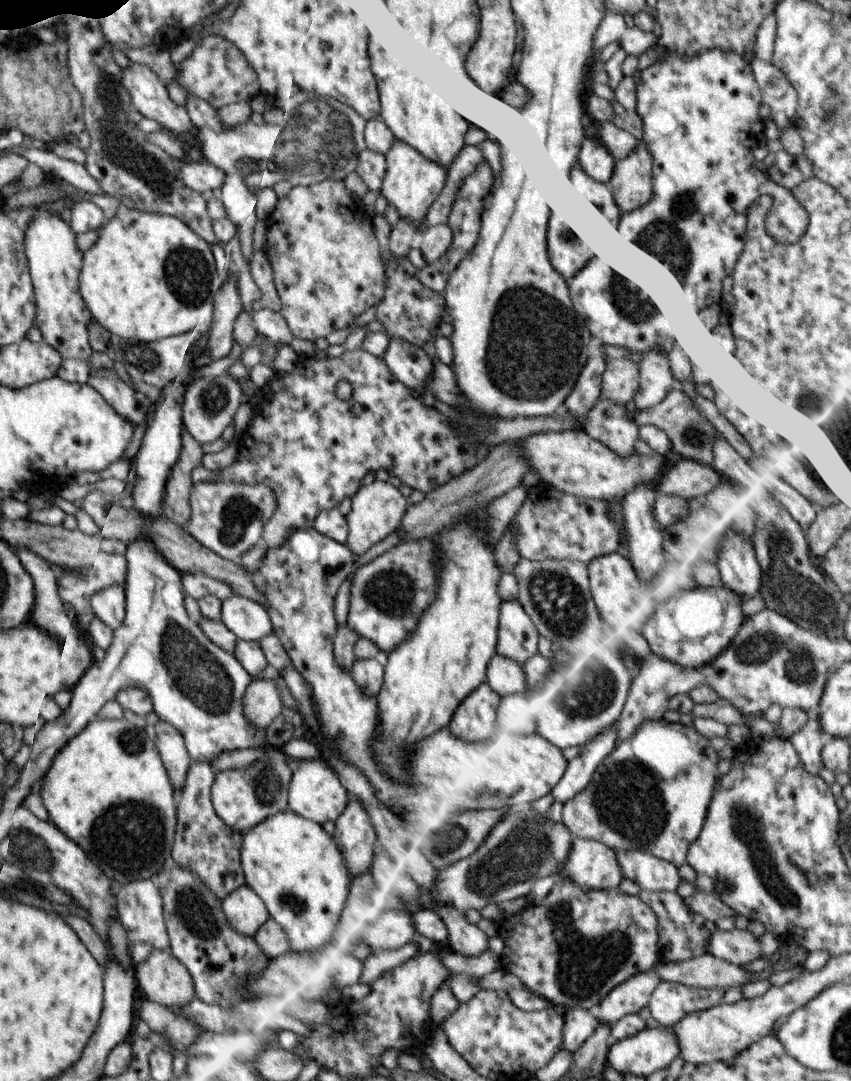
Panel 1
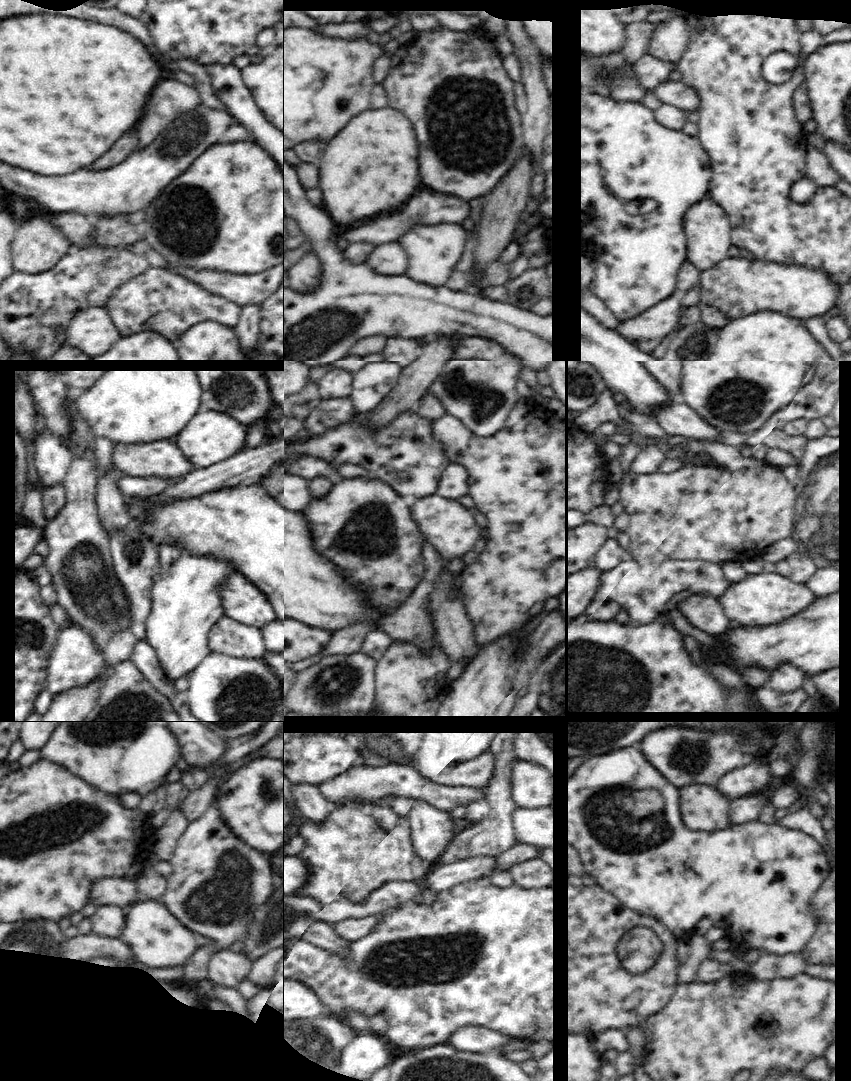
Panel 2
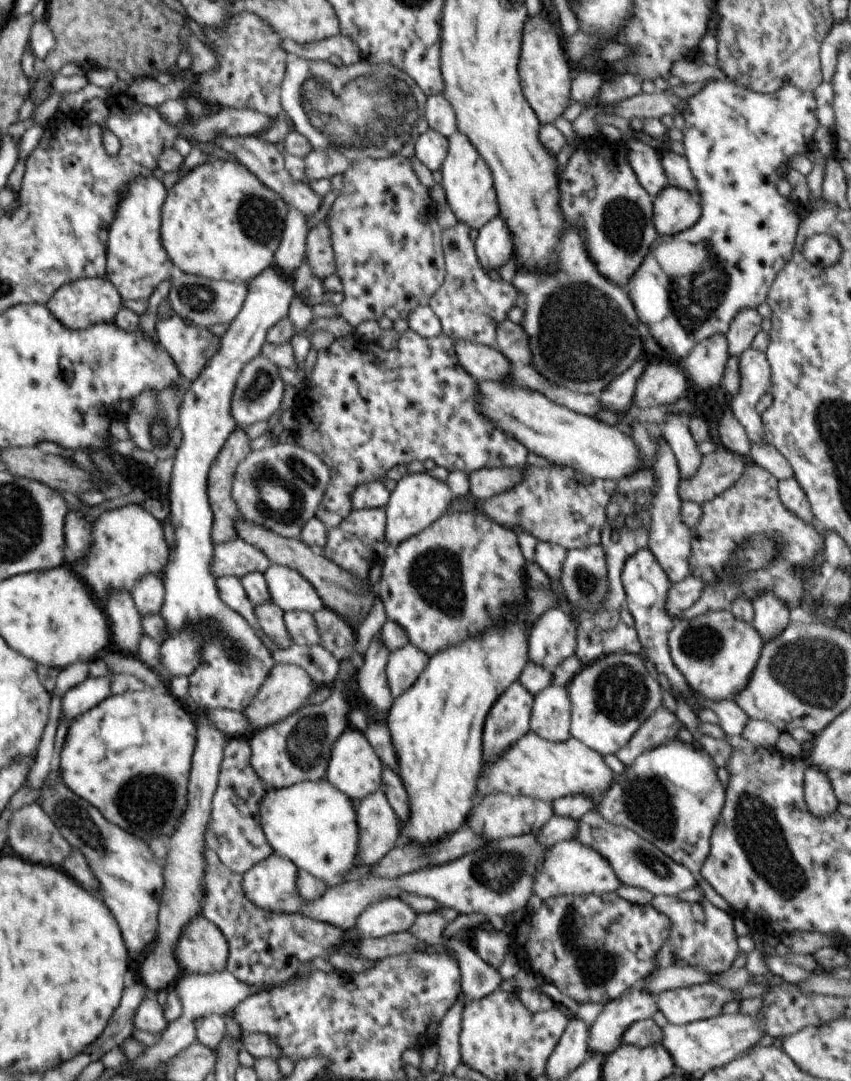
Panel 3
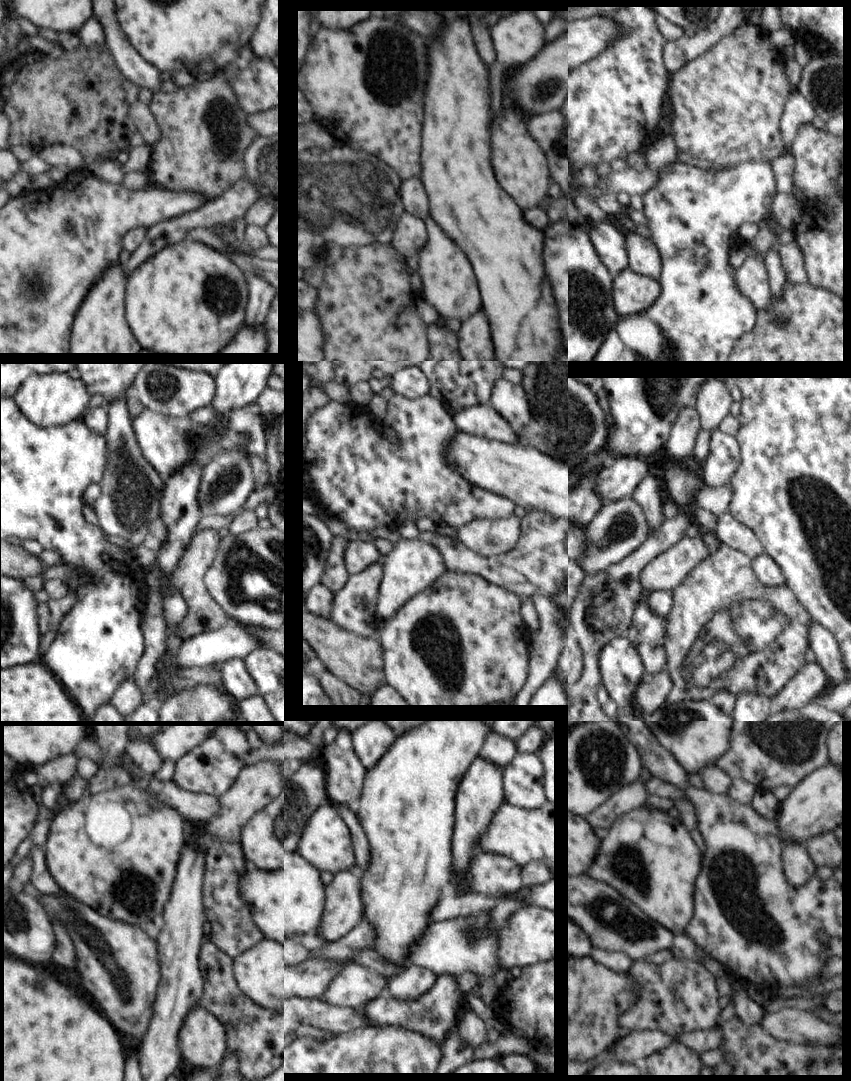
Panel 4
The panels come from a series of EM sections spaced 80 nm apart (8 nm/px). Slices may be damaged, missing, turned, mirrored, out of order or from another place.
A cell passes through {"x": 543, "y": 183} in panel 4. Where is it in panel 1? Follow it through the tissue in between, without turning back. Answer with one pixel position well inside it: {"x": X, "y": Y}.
{"x": 489, "y": 62}

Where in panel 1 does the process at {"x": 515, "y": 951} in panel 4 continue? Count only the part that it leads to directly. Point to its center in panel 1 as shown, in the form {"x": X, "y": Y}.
{"x": 590, "y": 865}

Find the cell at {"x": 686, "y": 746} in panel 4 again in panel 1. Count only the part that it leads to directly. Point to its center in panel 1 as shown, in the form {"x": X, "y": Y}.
{"x": 693, "y": 628}

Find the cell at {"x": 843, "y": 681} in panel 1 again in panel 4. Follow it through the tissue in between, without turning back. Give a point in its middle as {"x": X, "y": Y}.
{"x": 821, "y": 802}

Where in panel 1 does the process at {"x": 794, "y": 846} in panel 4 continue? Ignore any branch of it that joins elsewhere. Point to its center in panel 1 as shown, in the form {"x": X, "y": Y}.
{"x": 808, "y": 741}

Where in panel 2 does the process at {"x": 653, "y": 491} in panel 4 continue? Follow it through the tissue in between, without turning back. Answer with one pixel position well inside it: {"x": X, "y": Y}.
{"x": 444, "y": 798}

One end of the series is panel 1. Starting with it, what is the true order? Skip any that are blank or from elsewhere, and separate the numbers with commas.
1, 2, 3, 4

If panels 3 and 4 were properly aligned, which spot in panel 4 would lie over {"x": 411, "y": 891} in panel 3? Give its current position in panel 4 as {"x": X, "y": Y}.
{"x": 385, "y": 959}

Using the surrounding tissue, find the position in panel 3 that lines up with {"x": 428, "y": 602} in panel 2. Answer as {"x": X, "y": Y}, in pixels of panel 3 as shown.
{"x": 494, "y": 506}

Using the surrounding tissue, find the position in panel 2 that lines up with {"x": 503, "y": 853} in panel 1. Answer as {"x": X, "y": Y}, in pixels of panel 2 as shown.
{"x": 104, "y": 588}

